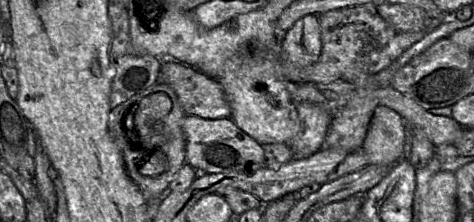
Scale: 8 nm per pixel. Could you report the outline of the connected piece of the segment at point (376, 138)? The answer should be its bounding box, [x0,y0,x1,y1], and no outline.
[363,105,406,167]

